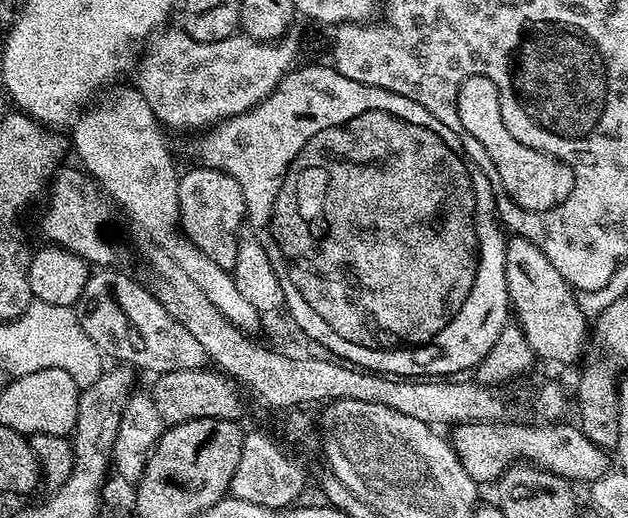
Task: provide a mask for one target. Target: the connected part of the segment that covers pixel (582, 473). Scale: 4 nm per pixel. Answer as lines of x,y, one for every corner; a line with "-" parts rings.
472,422
453,425
452,443
464,470
479,486
493,485
514,464
529,462
565,480
577,482
599,480
611,471
612,460
607,449
596,446
577,423
538,422
534,424
510,424
511,422

